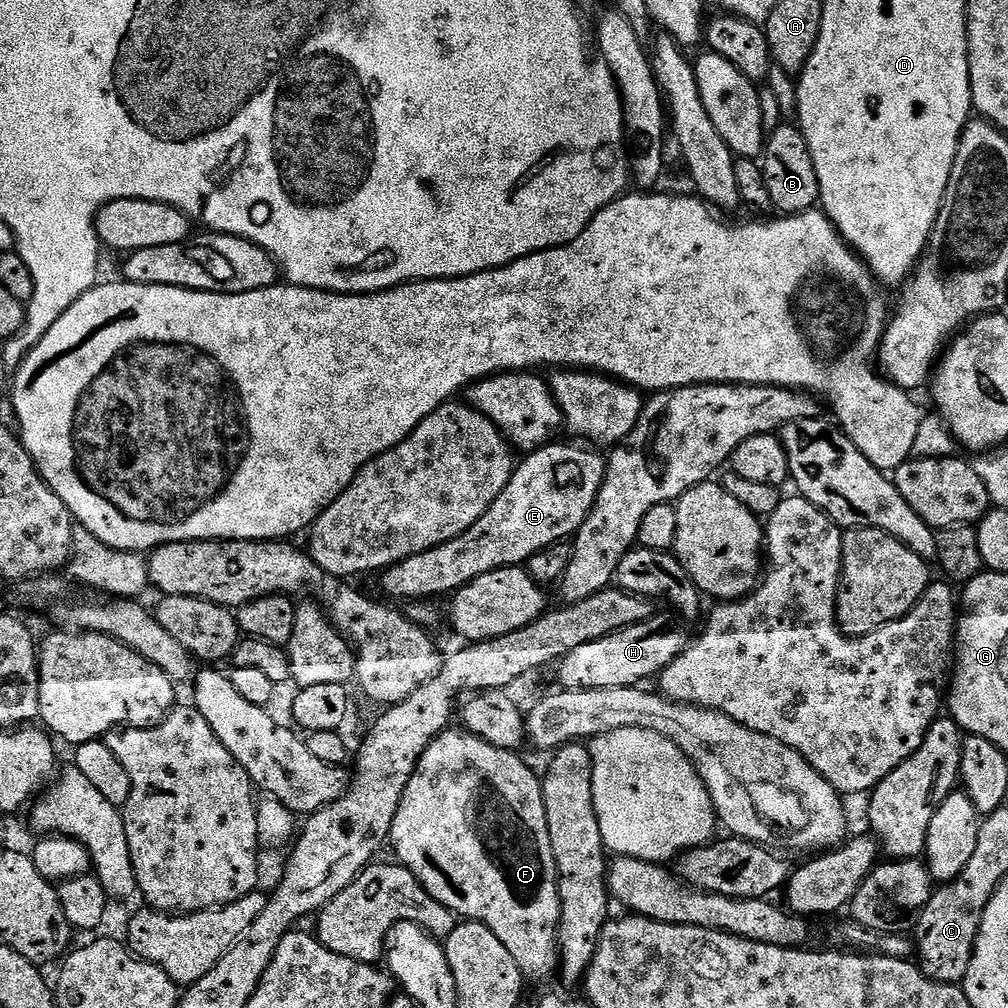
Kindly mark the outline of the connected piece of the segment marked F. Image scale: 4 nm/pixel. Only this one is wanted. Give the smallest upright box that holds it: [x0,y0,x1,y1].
[390,730,560,981]

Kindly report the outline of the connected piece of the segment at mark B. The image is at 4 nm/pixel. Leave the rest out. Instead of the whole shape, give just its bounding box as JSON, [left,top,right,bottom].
[762,123,819,213]

